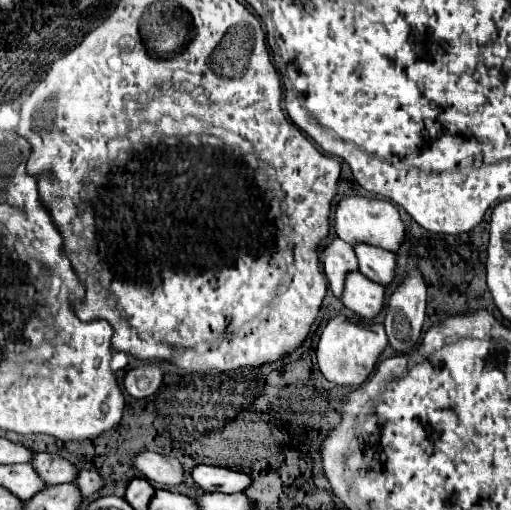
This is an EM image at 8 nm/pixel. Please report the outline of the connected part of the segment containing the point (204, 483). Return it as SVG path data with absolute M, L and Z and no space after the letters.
M196 465L190 477L204 491L238 493L250 485L248 475L234 469L226 469L226 467L214 467L214 465Z

